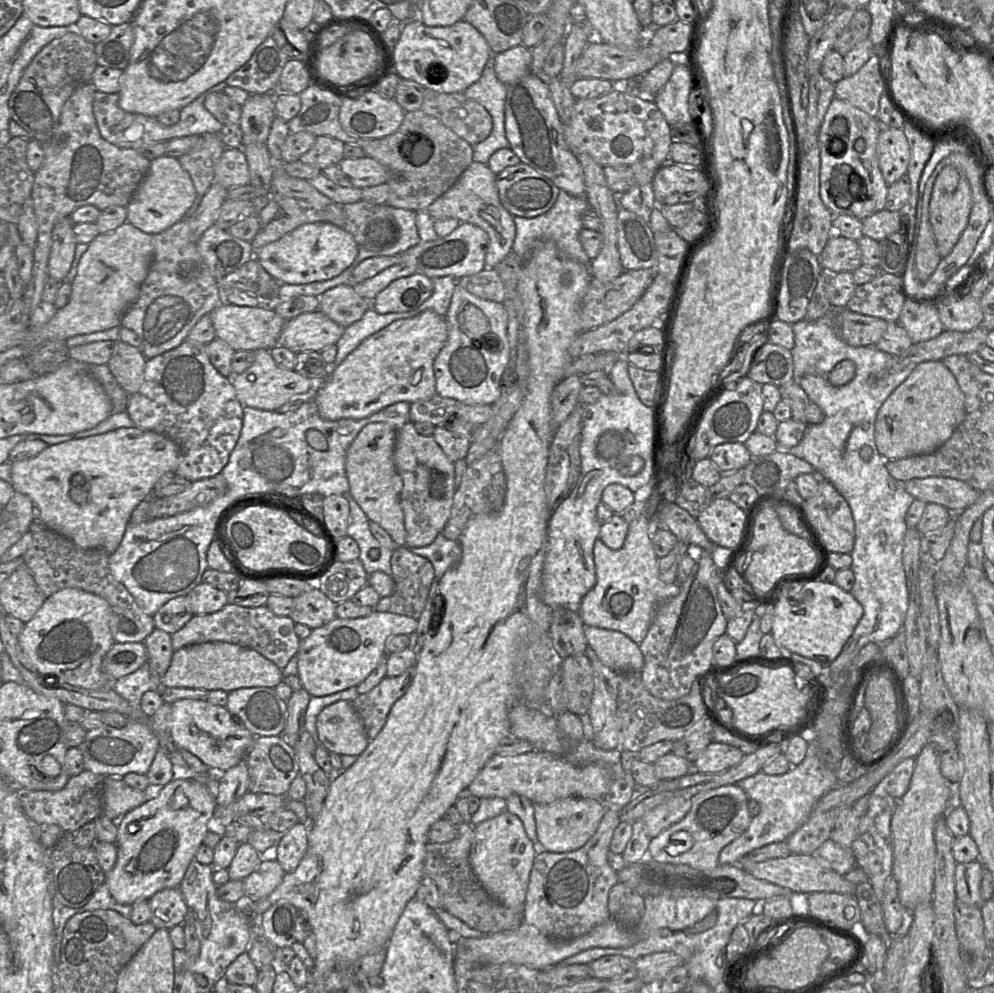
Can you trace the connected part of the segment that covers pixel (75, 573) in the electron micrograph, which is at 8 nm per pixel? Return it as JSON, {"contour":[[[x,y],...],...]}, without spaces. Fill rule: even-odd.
{"contour":[[[45,526],[33,533],[32,542],[22,555],[24,564],[46,598],[64,588],[79,588],[101,596],[112,609],[111,633],[115,642],[143,642],[155,629],[153,616],[143,612],[127,588],[113,577],[109,557],[110,554],[103,549],[80,548],[69,538]]]}

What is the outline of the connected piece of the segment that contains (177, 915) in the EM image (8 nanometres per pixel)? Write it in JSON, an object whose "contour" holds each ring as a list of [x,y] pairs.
{"contour":[[[179,887],[165,888],[149,899],[150,921],[157,928],[171,929],[182,925],[188,908]]]}

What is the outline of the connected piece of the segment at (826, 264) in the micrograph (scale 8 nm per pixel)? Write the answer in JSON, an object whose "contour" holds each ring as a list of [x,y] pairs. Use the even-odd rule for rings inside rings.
{"contour":[[[835,232],[818,259],[821,267],[829,273],[853,272],[862,265],[858,242]]]}

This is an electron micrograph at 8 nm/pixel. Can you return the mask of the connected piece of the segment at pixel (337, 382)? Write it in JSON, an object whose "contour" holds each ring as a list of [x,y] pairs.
{"contour":[[[426,310],[419,315],[412,317],[412,318],[405,318],[400,319],[392,322],[385,328],[381,329],[380,331],[374,333],[367,339],[365,339],[356,349],[354,349],[338,366],[331,369],[329,375],[321,381],[320,384],[316,384],[314,392],[311,394],[313,395],[313,399],[317,405],[319,415],[325,419],[330,421],[336,421],[343,418],[347,419],[354,419],[359,420],[366,418],[381,409],[395,404],[397,402],[417,402],[422,400],[429,400],[434,395],[436,395],[436,386],[435,386],[435,375],[434,375],[434,360],[440,350],[443,348],[447,341],[447,324],[445,316],[441,316],[437,314],[433,310]]]}

